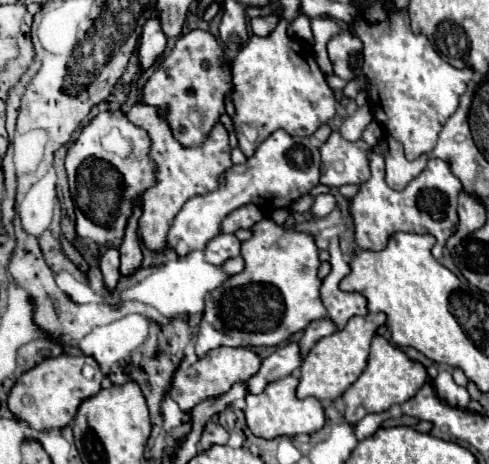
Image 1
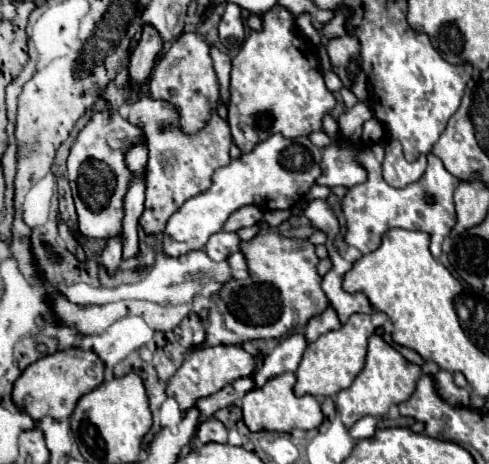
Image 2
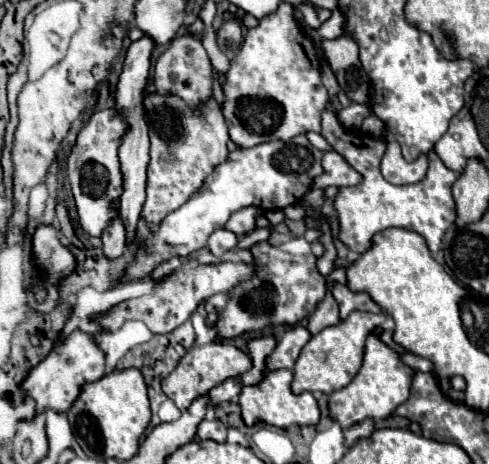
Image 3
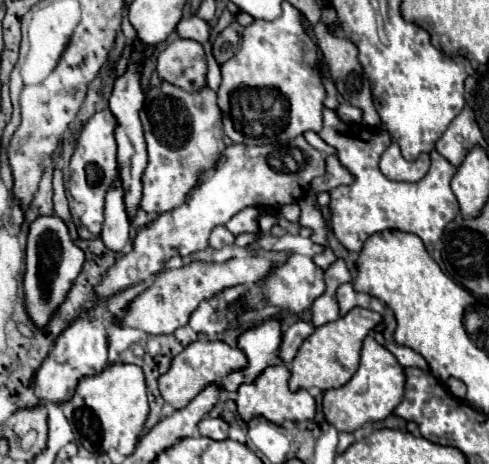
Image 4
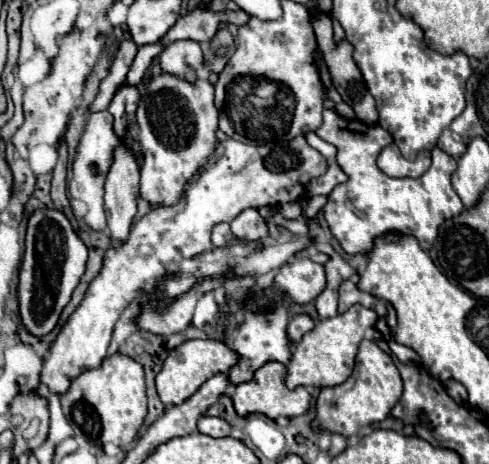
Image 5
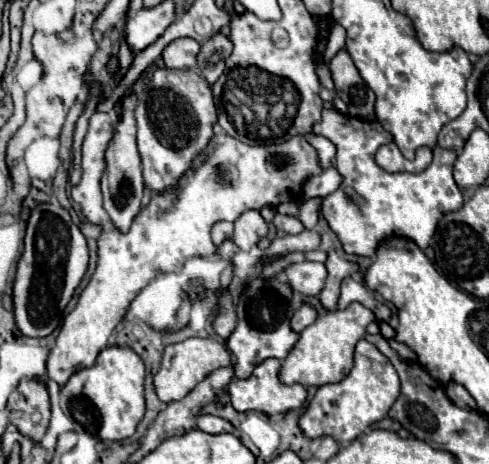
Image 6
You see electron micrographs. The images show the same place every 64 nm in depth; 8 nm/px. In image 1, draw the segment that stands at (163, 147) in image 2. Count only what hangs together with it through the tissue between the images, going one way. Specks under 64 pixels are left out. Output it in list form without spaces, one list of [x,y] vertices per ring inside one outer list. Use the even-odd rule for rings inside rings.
[[[134,104],[132,110],[126,114],[136,126],[144,128],[152,138],[152,158],[158,166],[158,184],[148,188],[144,192],[144,212],[138,220],[138,232],[148,250],[164,252],[168,246],[168,230],[176,218],[176,214],[182,210],[186,200],[214,192],[220,184],[220,176],[232,166],[230,160],[230,144],[228,144],[228,132],[222,124],[216,124],[212,130],[212,136],[204,142],[204,148],[180,148],[176,140],[172,140],[172,132],[168,132],[168,124],[156,116],[156,108],[148,108],[146,104]]]

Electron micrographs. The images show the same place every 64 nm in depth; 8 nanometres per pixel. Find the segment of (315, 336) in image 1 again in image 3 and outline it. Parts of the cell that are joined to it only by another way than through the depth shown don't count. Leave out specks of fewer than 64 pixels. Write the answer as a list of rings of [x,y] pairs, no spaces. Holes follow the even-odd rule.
[[[330,290],[326,292],[326,298],[318,304],[316,312],[310,316],[308,320],[308,332],[314,336],[318,334],[320,330],[328,328],[328,326],[336,326],[340,322],[340,316],[338,316],[338,304],[336,300],[332,298]]]

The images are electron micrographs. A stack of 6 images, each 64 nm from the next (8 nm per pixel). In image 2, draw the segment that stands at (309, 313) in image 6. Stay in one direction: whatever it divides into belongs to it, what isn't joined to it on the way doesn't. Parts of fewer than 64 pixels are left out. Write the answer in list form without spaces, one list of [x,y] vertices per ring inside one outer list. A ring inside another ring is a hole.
[[[290,334],[288,338],[280,340],[278,346],[264,358],[262,368],[256,370],[254,374],[256,388],[262,388],[274,376],[280,376],[284,372],[296,372],[304,350],[306,340],[302,334]]]

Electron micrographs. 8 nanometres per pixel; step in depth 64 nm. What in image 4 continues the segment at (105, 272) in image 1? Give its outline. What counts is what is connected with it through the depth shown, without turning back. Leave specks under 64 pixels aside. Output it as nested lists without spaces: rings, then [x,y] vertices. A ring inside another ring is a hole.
[[[116,180],[114,188],[110,188],[106,194],[106,220],[100,238],[108,250],[120,254],[130,240],[128,230],[130,222],[124,208],[124,190],[120,188],[120,180]]]

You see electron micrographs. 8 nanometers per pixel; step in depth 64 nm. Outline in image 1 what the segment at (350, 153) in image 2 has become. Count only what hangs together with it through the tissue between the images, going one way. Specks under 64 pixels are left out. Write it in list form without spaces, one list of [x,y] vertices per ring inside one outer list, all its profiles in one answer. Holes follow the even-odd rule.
[[[334,130],[328,140],[320,146],[320,184],[362,184],[370,176],[370,152],[372,148],[364,140],[348,142],[340,136],[338,130]]]

